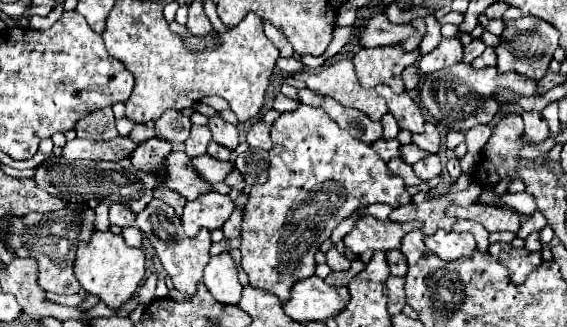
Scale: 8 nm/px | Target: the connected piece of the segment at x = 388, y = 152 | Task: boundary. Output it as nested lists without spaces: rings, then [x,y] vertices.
[[[376,139],[374,143],[370,143],[370,147],[372,147],[372,151],[378,153],[384,161],[388,161],[388,159],[392,159],[392,157],[400,157],[400,153],[398,153],[398,147],[400,147],[398,139]]]

